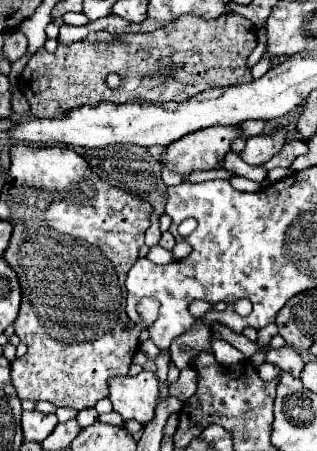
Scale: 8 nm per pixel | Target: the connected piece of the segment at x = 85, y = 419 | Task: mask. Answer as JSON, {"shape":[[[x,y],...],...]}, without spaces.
{"shape":[[[85,408],[85,410],[81,410],[81,412],[77,414],[75,420],[79,422],[81,428],[85,428],[85,426],[91,426],[93,422],[97,422],[97,418],[99,418],[99,414],[97,414],[95,408]]]}

